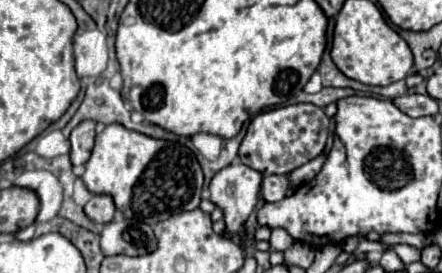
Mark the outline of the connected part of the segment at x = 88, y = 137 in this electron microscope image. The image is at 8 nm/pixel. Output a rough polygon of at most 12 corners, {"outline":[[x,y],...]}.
{"outline":[[88,119],[72,129],[70,161],[82,167],[90,159],[96,123]]}

